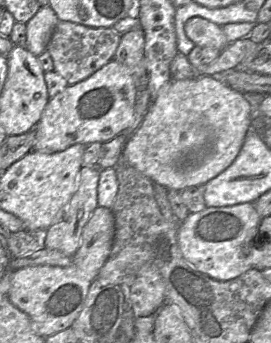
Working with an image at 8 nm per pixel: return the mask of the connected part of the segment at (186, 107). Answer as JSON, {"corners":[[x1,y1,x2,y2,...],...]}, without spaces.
{"corners":[[213,75,170,79,158,91,139,128,123,147,122,159,168,190,205,185,229,167,251,129,251,106,240,92]]}

